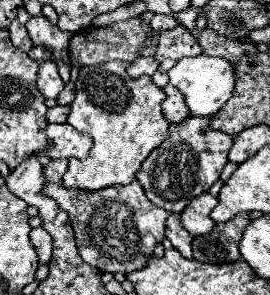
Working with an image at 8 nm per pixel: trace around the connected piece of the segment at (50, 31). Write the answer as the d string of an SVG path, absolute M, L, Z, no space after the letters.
M44 16L30 18L26 28L28 28L28 34L30 34L34 46L48 48L48 52L52 52L52 60L56 62L62 80L68 82L70 70L72 70L72 64L68 60L68 40L74 36L74 32L60 30L58 26L50 24Z

